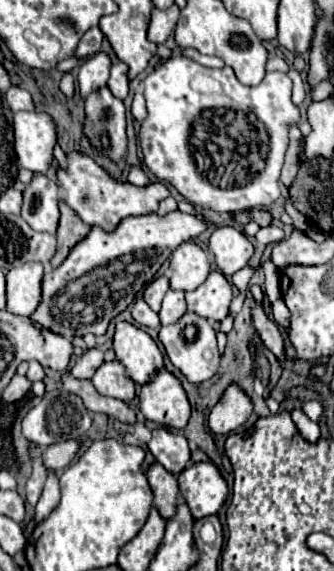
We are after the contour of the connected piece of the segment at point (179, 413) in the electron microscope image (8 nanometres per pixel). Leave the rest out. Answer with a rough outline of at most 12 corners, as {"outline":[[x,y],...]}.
{"outline":[[169,371],[141,387],[145,419],[183,429],[187,393]]}

